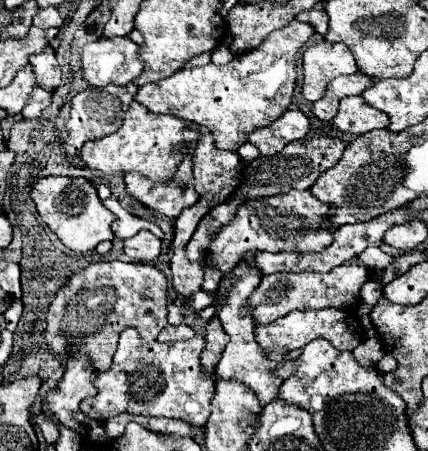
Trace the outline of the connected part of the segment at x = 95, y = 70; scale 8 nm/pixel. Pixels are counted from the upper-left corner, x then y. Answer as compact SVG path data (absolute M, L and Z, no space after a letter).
M100 38L84 46L82 70L90 86L124 86L142 74L144 64L130 38Z

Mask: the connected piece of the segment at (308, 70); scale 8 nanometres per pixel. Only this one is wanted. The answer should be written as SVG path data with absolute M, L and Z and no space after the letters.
M316 42L304 52L304 82L302 94L306 100L318 100L326 86L342 74L356 74L358 66L344 44L330 44L330 42Z

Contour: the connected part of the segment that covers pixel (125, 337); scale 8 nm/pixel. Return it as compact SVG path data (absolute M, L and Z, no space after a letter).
M124 328L120 334L118 350L110 370L96 374L94 386L98 394L86 398L80 410L92 420L108 420L122 412L142 416L164 416L204 426L210 416L210 400L214 396L214 380L204 374L200 352L204 348L204 336L196 334L182 342L146 342L136 328Z

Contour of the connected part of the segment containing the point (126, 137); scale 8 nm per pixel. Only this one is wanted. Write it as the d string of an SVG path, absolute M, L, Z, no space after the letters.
M132 102L124 116L122 126L114 134L108 134L98 140L88 140L82 146L80 158L88 168L100 170L104 174L134 170L148 178L164 180L164 178L170 178L176 172L176 166L180 164L182 154L172 152L172 146L176 146L180 142L196 144L196 132L188 130L184 120L168 116L168 114L152 114L142 104Z

